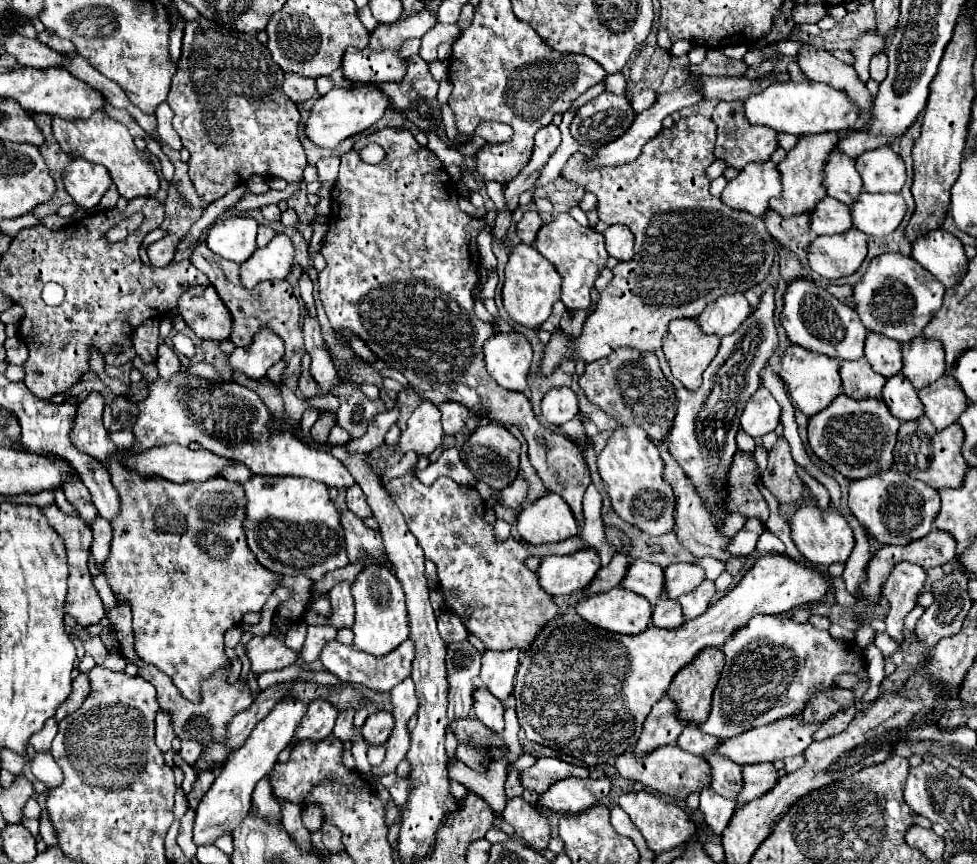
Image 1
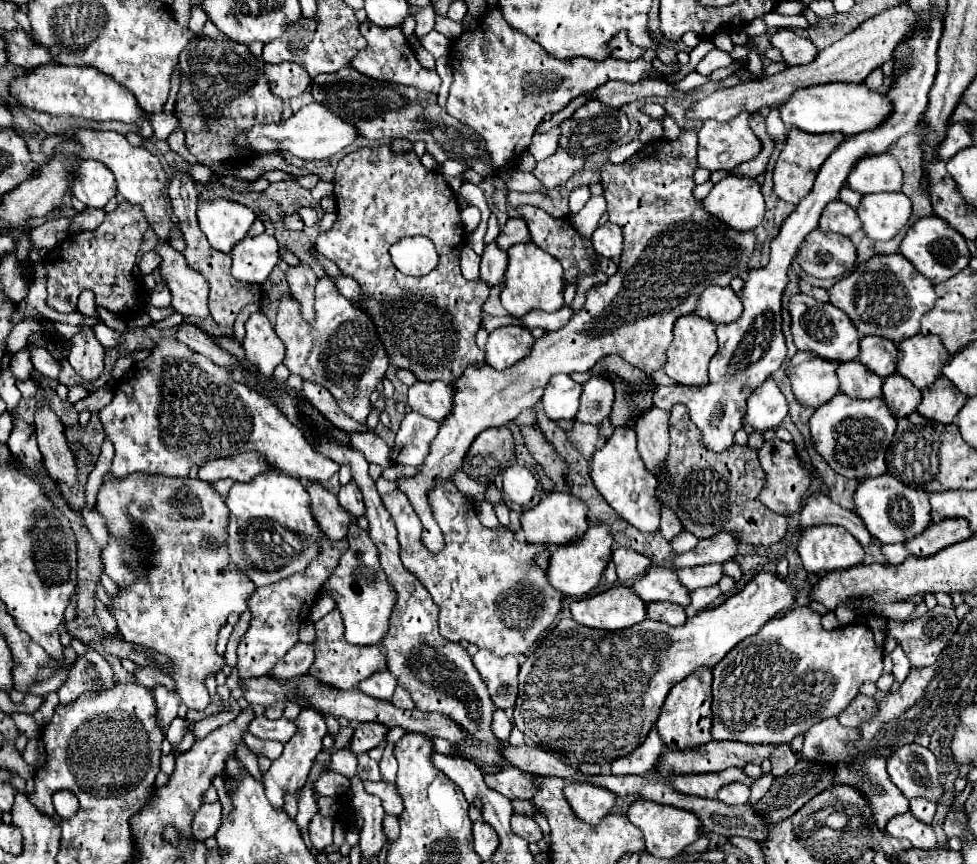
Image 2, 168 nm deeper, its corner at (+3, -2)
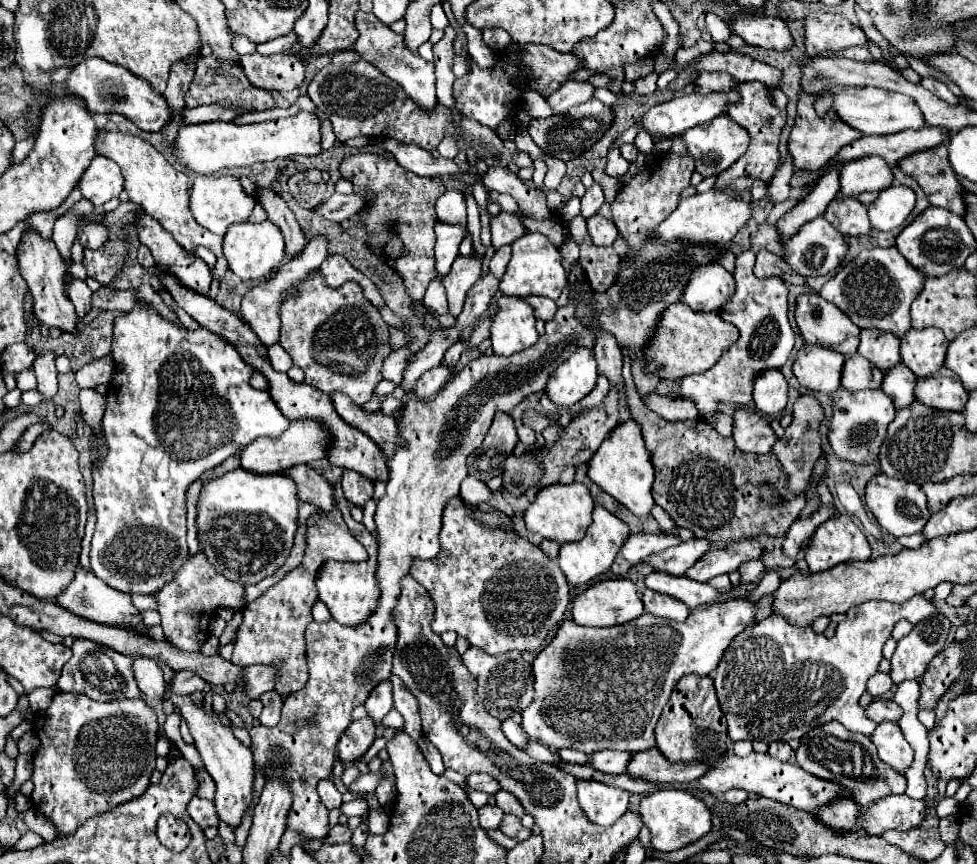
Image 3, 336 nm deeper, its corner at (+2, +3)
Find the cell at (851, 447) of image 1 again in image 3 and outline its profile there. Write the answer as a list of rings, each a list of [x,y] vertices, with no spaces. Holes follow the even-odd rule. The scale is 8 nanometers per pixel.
[[[841,389],[835,395],[833,415],[827,425],[827,439],[835,455],[843,461],[851,461],[857,465],[869,465],[877,461],[879,447],[887,435],[889,423],[895,419],[895,405],[891,405],[891,399],[881,391],[859,391],[851,393],[847,389]]]

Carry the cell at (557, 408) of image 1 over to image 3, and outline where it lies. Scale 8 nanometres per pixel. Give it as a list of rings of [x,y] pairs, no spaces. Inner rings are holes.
[[[579,347],[549,377],[545,395],[559,407],[571,407],[581,401],[597,383],[597,363],[589,349]]]

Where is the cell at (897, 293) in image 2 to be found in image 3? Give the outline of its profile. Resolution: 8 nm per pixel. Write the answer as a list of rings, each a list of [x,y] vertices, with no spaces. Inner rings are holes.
[[[895,247],[865,249],[851,263],[847,263],[835,277],[831,277],[823,289],[821,297],[835,303],[847,317],[861,329],[881,329],[903,337],[911,329],[909,307],[925,285],[925,275],[917,271]]]

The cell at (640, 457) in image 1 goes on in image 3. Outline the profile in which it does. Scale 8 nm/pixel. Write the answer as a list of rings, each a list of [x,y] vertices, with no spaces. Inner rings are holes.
[[[629,419],[621,425],[617,425],[611,435],[601,443],[601,447],[591,457],[589,465],[589,479],[595,481],[605,493],[615,497],[619,503],[623,503],[633,515],[647,517],[655,505],[651,497],[651,485],[653,485],[653,465],[649,459],[649,453],[643,445],[639,423]]]

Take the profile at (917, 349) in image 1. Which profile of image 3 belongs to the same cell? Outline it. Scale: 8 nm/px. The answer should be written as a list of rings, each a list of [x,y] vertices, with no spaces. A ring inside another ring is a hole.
[[[937,327],[911,329],[901,339],[901,359],[915,377],[933,377],[943,367],[947,345],[949,341]]]

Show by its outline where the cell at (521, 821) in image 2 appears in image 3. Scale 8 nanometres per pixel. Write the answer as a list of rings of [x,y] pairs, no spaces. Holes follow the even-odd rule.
[[[505,815],[505,817],[503,817],[501,831],[503,831],[507,837],[519,839],[519,841],[525,841],[527,837],[531,837],[531,829],[525,829],[525,827],[521,825],[521,819],[515,817],[515,815]]]

